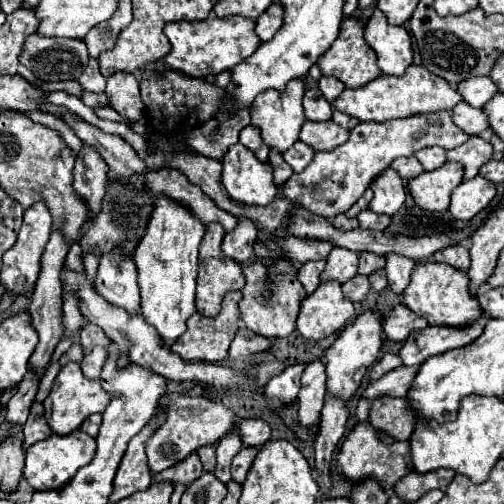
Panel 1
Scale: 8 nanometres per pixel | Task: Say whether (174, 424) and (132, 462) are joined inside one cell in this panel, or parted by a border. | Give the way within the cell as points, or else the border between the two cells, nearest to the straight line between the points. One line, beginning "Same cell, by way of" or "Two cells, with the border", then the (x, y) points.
Two cells, with the border (152, 475), (147, 465), (145, 445), (149, 437), (154, 433), (154, 430), (163, 424), (164, 416), (158, 414)

